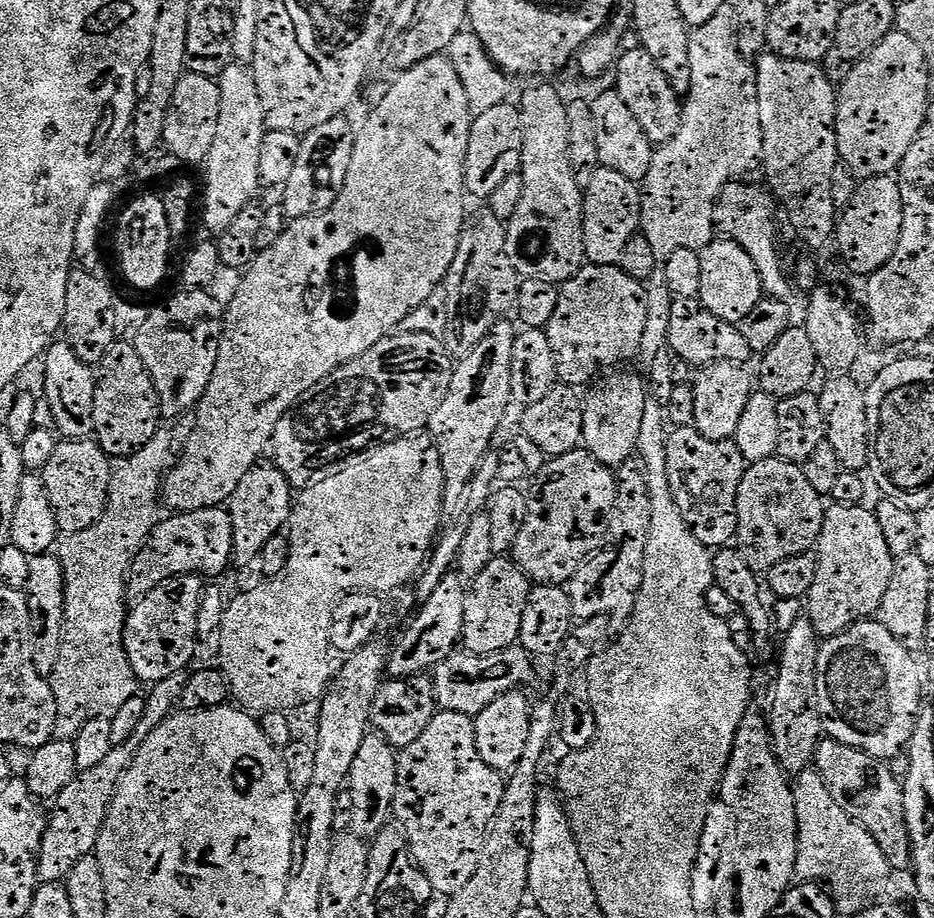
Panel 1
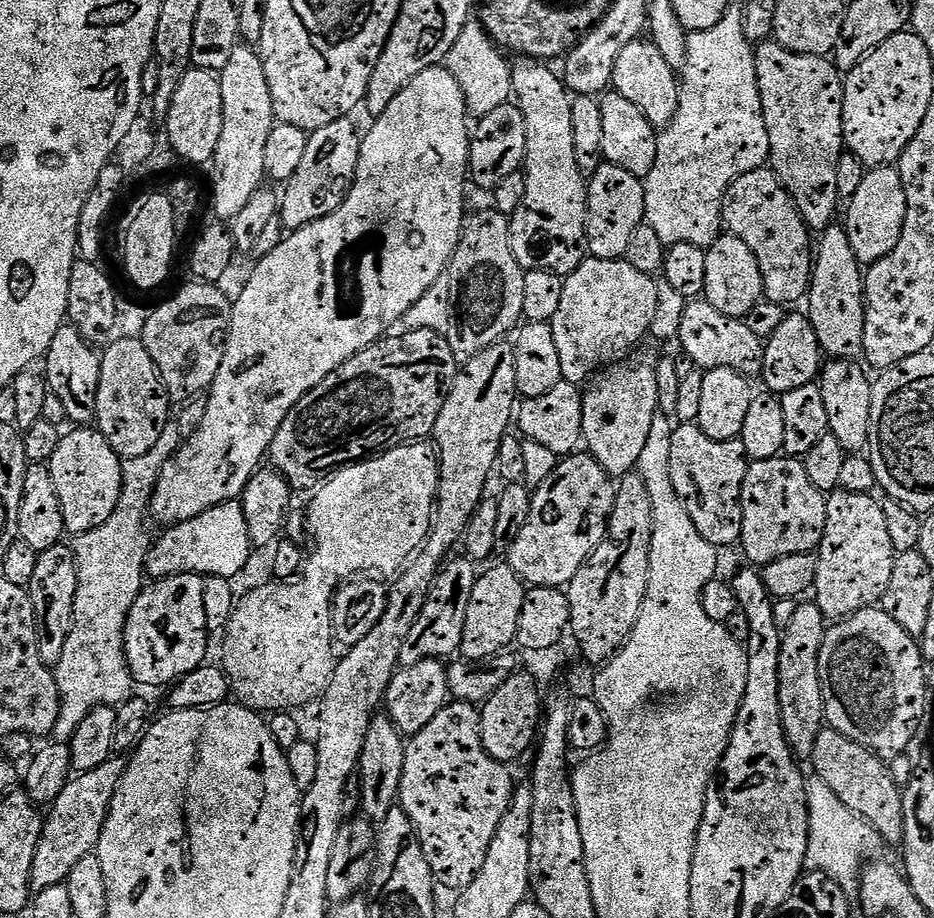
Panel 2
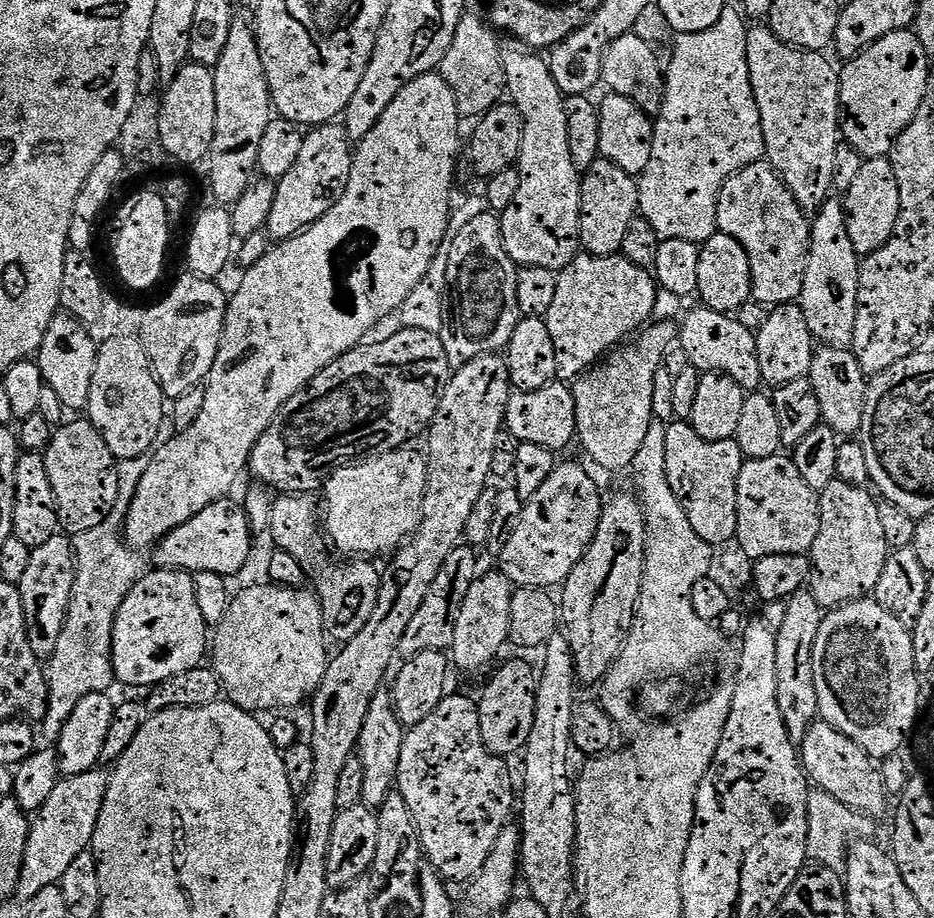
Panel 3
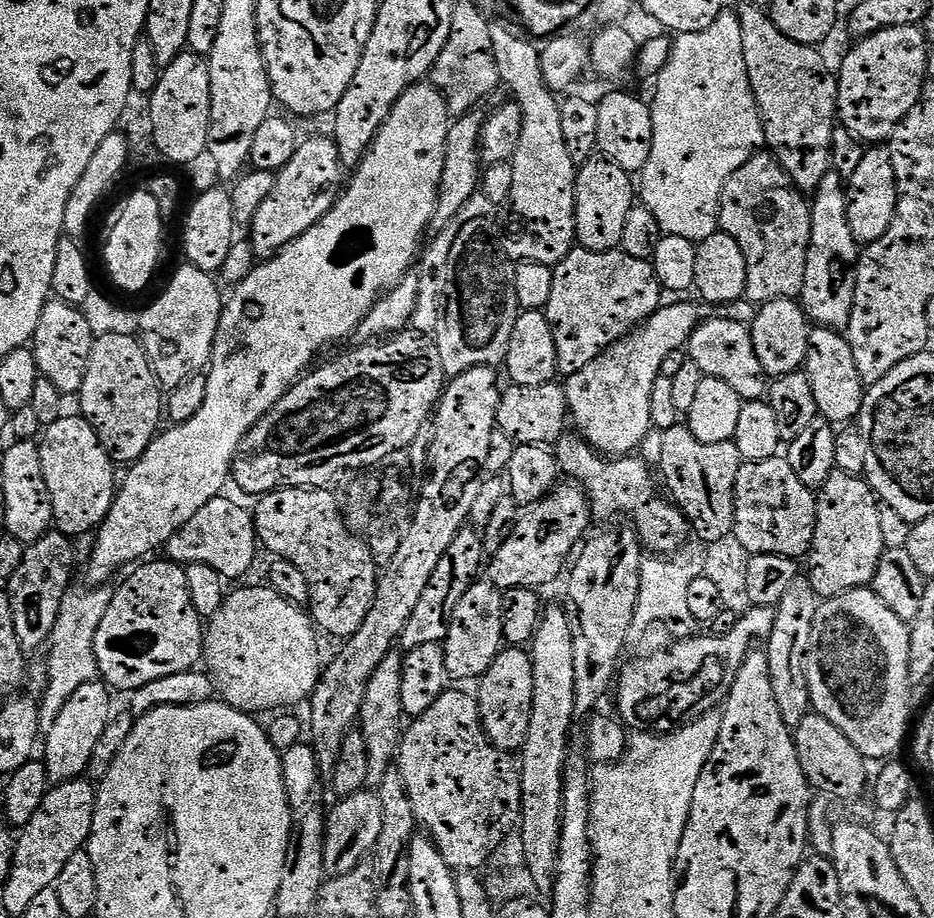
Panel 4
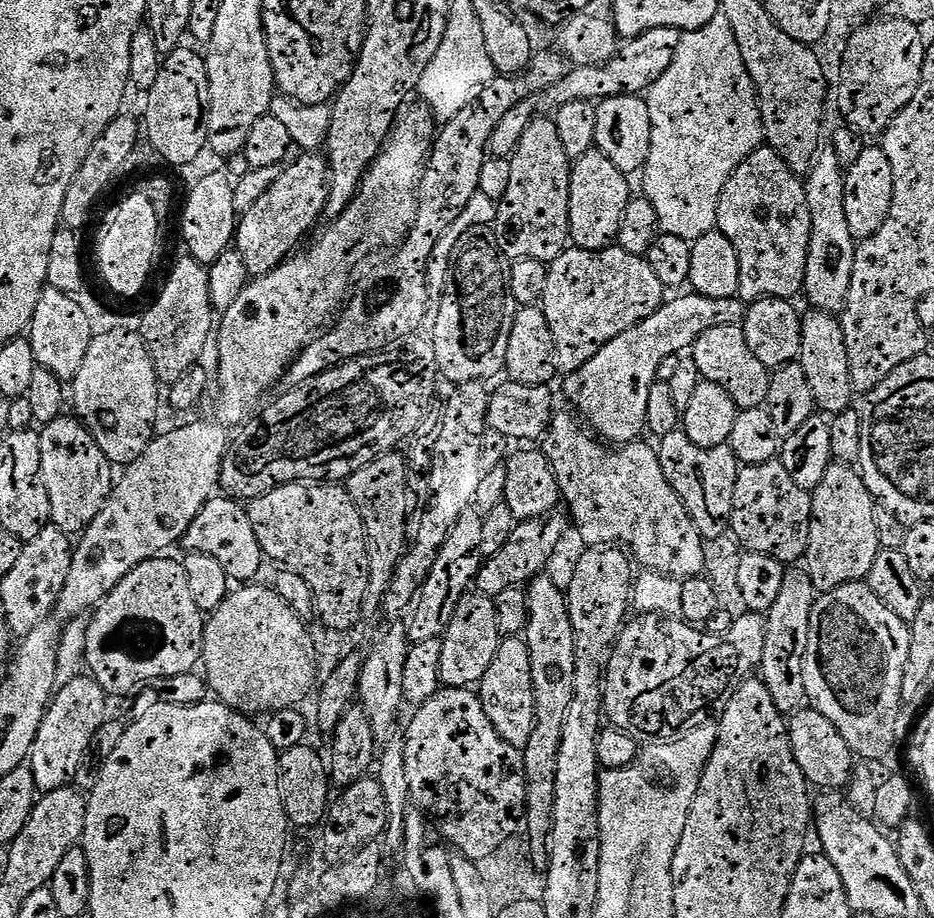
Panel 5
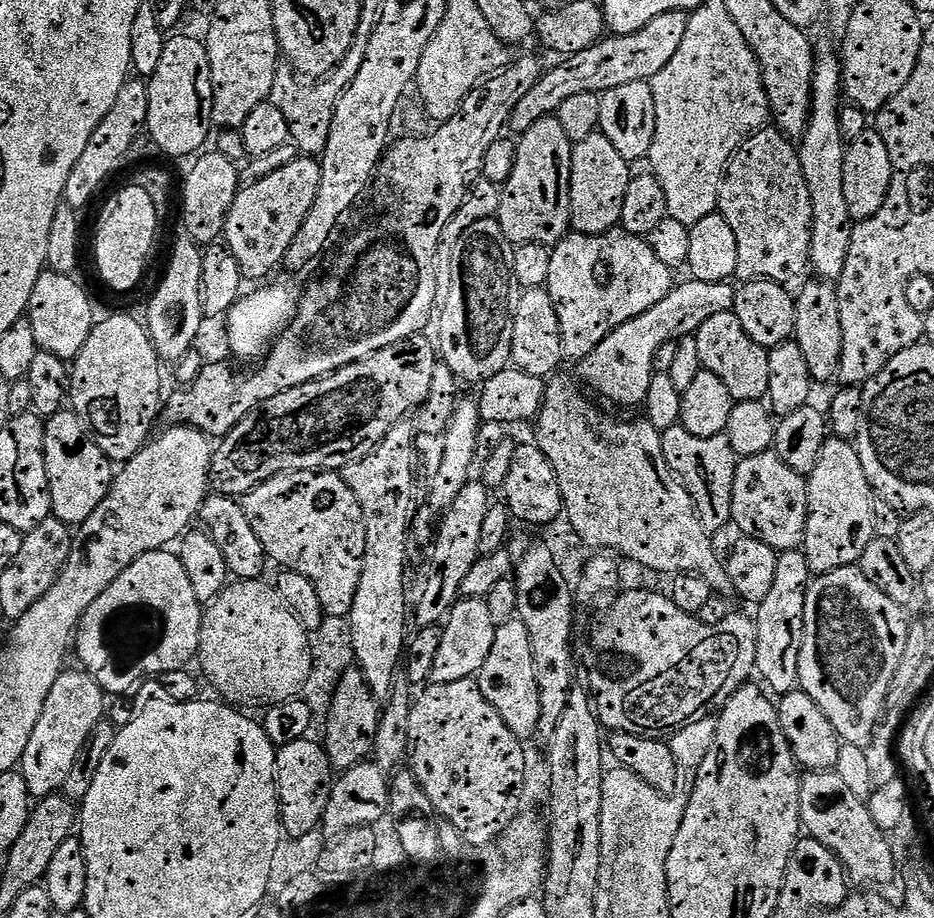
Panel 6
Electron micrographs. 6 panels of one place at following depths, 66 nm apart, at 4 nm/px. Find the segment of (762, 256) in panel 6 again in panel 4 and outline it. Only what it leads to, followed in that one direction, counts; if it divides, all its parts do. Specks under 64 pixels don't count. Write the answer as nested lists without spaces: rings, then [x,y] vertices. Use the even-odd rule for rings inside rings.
[[[757,154],[729,178],[720,199],[720,228],[738,242],[742,258],[746,258],[745,300],[759,306],[771,300],[796,300],[799,297],[806,278],[811,217],[812,210],[805,193],[793,184],[786,170],[771,154]]]

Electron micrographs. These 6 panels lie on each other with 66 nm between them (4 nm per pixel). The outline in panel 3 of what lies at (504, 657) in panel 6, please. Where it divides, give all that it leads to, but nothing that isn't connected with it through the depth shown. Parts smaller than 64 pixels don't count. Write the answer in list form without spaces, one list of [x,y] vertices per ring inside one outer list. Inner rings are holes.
[[[508,660],[488,680],[484,693],[478,696],[480,710],[480,733],[482,742],[488,747],[493,756],[509,758],[515,754],[523,753],[526,742],[530,738],[530,730],[534,730],[534,706],[536,705],[536,686],[538,672],[531,668],[524,660]]]

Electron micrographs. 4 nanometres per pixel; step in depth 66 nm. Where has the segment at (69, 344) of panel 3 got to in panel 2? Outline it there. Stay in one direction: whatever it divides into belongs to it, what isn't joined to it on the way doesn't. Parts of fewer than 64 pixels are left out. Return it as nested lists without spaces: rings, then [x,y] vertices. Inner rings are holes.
[[[65,326],[54,334],[43,364],[42,372],[49,393],[62,401],[65,417],[69,421],[73,420],[72,424],[76,426],[91,425],[96,419],[96,394],[100,377],[100,356],[97,349],[84,340],[76,327]]]

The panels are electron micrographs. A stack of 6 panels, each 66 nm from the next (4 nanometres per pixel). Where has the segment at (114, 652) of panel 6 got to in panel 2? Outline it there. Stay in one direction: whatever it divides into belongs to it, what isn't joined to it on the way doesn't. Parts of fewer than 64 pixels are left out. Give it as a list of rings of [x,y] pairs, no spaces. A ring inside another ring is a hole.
[[[192,572],[168,576],[164,580],[152,580],[137,594],[124,628],[124,654],[133,681],[140,684],[166,684],[180,680],[184,675],[205,663],[204,651],[208,648],[210,633],[206,626],[206,610],[202,606],[204,577]]]

